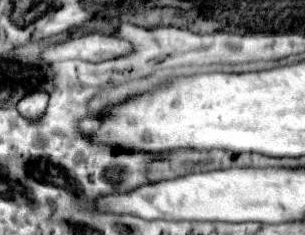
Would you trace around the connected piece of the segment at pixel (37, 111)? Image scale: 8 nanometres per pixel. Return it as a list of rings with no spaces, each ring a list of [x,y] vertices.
[[[31,92],[19,102],[17,110],[27,120],[41,120],[47,110],[47,100],[49,96],[45,92]]]

